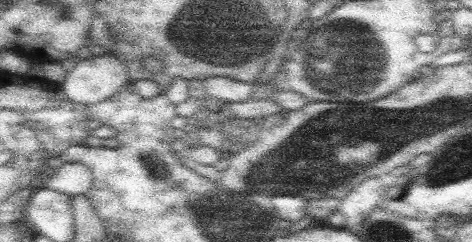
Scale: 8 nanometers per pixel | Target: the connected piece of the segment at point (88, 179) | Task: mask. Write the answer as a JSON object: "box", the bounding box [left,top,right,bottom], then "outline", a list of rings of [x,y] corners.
{"box":[45,162,93,196],"outline":[[[64,162],[56,168],[45,186],[69,196],[85,194],[93,186],[93,171],[80,162]]]}

